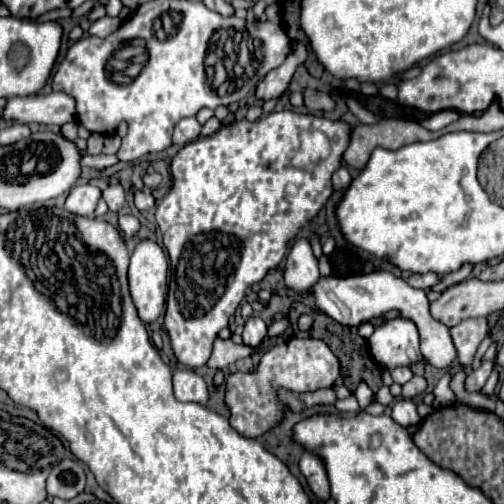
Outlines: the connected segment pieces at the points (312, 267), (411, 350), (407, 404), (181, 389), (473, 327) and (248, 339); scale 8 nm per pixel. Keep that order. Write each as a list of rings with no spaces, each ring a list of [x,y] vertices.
[[[295,238],[287,254],[283,282],[285,286],[297,292],[309,292],[315,280],[319,280],[319,268],[317,268],[317,258],[313,256],[311,244],[305,238]]]
[[[395,318],[375,328],[367,342],[377,364],[387,370],[423,362],[417,326],[407,318]]]
[[[401,398],[401,400],[397,400],[397,402],[393,404],[391,418],[393,418],[399,426],[403,426],[403,428],[415,426],[415,424],[419,424],[419,420],[421,420],[419,414],[417,414],[417,404],[415,404],[415,400],[405,400],[405,398]]]
[[[175,370],[173,388],[175,388],[175,398],[181,402],[207,404],[209,400],[209,390],[207,390],[205,380],[191,370]]]
[[[469,318],[451,328],[451,338],[457,348],[457,358],[461,366],[471,366],[477,346],[487,336],[487,318]]]
[[[251,316],[245,322],[245,330],[243,330],[243,342],[249,346],[257,346],[267,334],[267,324],[259,318],[259,316]]]

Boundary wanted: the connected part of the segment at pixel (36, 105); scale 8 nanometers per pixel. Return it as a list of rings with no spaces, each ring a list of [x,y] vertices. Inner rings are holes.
[[[49,92],[49,94],[31,94],[31,96],[13,96],[9,98],[5,120],[17,120],[23,124],[37,122],[47,126],[63,126],[75,122],[75,98],[67,92]]]

